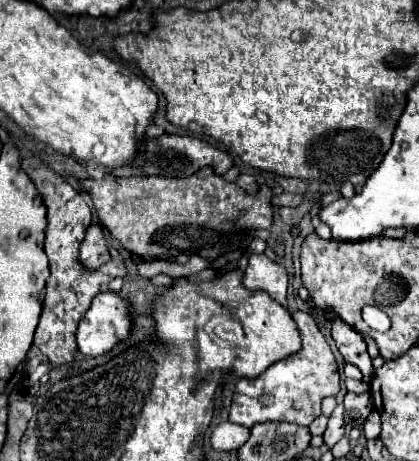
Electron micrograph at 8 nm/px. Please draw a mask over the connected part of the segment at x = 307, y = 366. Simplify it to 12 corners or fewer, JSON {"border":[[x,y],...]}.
{"border":[[308,312],[302,350],[238,382],[230,420],[310,426],[336,396],[336,358]]}

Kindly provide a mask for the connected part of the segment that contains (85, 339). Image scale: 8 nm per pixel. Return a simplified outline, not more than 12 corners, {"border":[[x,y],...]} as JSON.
{"border":[[110,290],[92,298],[76,330],[84,356],[128,340],[128,302]]}

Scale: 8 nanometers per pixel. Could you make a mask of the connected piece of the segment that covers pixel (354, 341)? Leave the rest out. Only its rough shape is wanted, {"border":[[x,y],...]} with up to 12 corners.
{"border":[[344,320],[332,322],[344,360],[358,366],[364,382],[374,378],[364,338]]}

